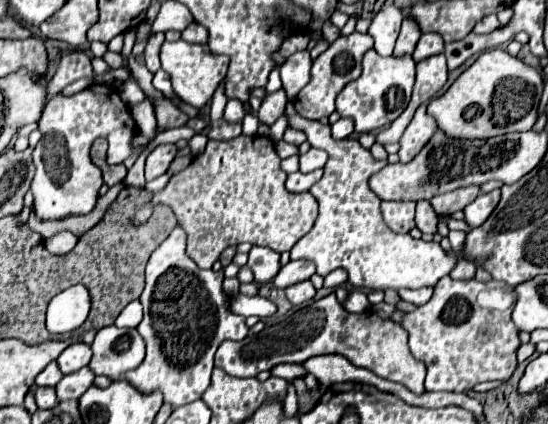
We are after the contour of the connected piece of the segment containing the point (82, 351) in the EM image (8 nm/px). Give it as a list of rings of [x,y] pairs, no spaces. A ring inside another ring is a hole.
[[[72,343],[70,347],[66,347],[60,357],[58,357],[58,365],[62,369],[62,373],[74,373],[82,367],[86,367],[90,363],[92,351],[88,343]]]

